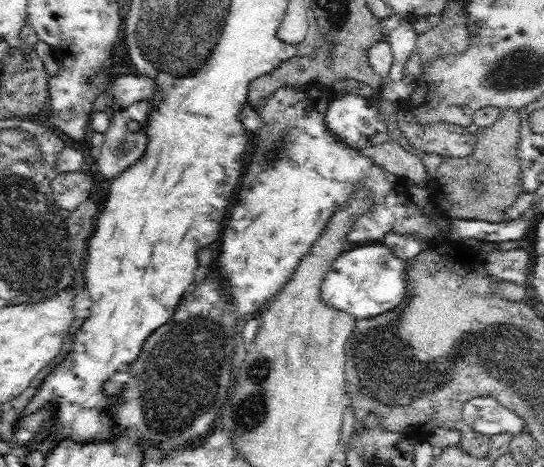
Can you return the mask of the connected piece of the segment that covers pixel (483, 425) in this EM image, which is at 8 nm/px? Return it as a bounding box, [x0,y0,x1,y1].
[462,396,526,437]

